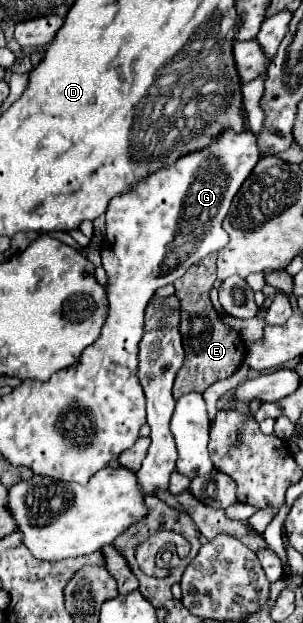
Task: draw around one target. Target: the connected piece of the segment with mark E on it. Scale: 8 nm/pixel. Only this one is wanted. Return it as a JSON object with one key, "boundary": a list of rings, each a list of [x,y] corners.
{"boundary":[[[216,254],[206,256],[188,272],[174,282],[174,296],[180,300],[180,334],[184,340],[186,360],[180,368],[176,382],[174,382],[174,396],[180,398],[188,392],[204,392],[208,386],[212,386],[218,380],[224,380],[236,372],[240,362],[246,354],[246,344],[240,340],[238,332],[232,332],[232,328],[226,328],[220,320],[218,312],[214,310],[210,302],[210,290],[216,280]]]}

